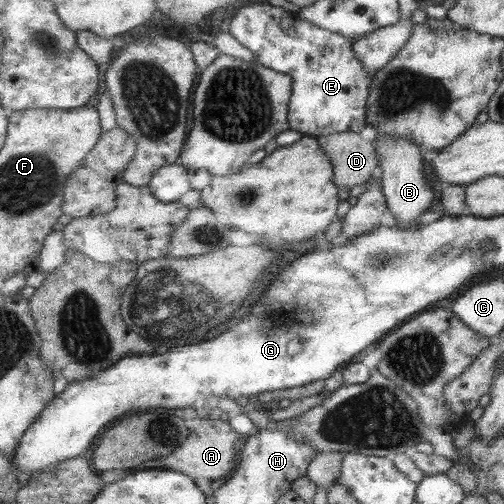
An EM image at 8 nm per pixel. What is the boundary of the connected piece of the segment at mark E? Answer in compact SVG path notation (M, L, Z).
M270 4L240 8L230 21L229 32L247 46L261 64L293 77L289 124L310 137L329 136L367 128L367 100L371 94L371 72L353 50L355 41L313 25L299 16Z

